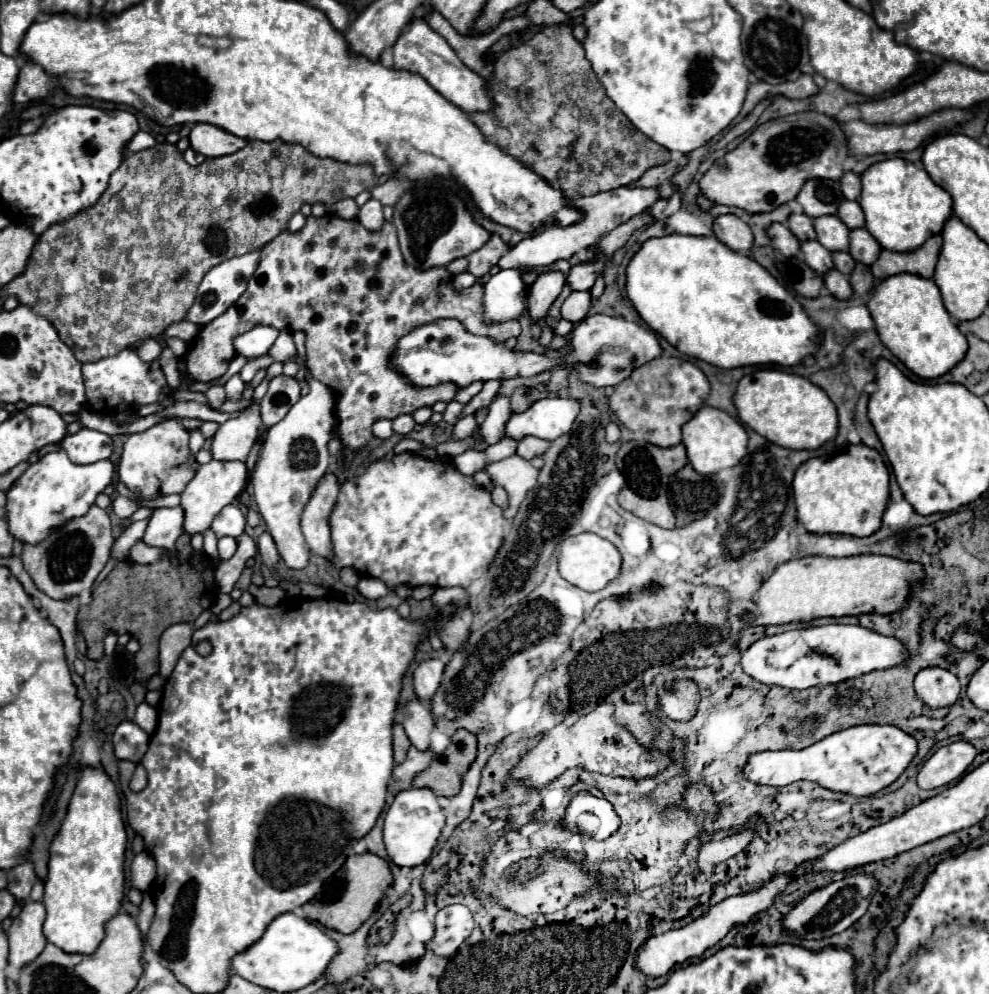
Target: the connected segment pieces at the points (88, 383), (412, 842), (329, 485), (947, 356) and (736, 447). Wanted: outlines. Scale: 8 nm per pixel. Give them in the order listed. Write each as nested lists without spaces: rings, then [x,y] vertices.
[[[125,348],[115,356],[101,358],[97,362],[85,362],[83,364],[83,380],[85,380],[85,396],[87,404],[101,412],[101,416],[109,414],[109,408],[115,410],[125,402],[129,408],[141,408],[153,402],[159,402],[159,398],[167,390],[165,374],[159,366],[153,362],[145,362],[139,358],[139,354],[133,348]]]
[[[411,788],[411,790],[399,792],[385,814],[385,826],[383,826],[383,840],[387,846],[389,858],[397,866],[407,866],[407,868],[425,864],[437,844],[437,838],[443,826],[445,826],[445,812],[439,806],[433,790]]]
[[[335,474],[323,476],[313,492],[313,498],[305,506],[303,520],[301,520],[301,530],[307,538],[311,552],[327,560],[333,558],[333,542],[329,536],[329,516],[337,504],[337,496],[339,496],[337,476]]]
[[[913,274],[889,276],[875,286],[867,308],[875,320],[881,342],[919,378],[935,380],[943,376],[965,356],[965,348],[969,348],[957,324],[949,312],[945,312],[941,292],[933,280]]]
[[[703,406],[683,426],[683,444],[687,448],[689,462],[703,476],[711,476],[711,474],[717,474],[719,470],[737,466],[745,458],[747,442],[749,442],[749,436],[745,432],[743,424],[739,420],[735,420],[733,416],[729,416],[727,412],[711,408],[711,406]]]

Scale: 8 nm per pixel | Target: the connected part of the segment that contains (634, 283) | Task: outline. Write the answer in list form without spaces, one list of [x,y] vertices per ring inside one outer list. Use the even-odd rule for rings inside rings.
[[[671,234],[671,236],[661,236],[661,238],[651,238],[647,242],[643,242],[643,246],[639,248],[639,252],[631,258],[629,266],[627,266],[627,296],[633,302],[635,310],[639,312],[639,316],[647,322],[647,326],[651,330],[655,330],[657,334],[661,334],[669,344],[673,344],[679,352],[697,358],[697,360],[705,360],[717,368],[739,368],[739,366],[797,366],[801,364],[807,356],[815,354],[819,350],[821,344],[821,336],[817,336],[817,324],[805,314],[805,310],[801,308],[801,304],[797,302],[797,298],[787,292],[761,264],[757,264],[753,258],[735,252],[731,248],[727,248],[725,244],[721,244],[715,236],[683,236],[683,234]]]

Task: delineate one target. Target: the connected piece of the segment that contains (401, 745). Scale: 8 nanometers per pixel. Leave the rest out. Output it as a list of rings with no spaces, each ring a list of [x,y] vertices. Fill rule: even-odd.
[[[401,724],[393,726],[393,750],[395,750],[395,764],[401,764],[407,756],[409,750],[409,738],[405,736],[405,730],[401,728]]]

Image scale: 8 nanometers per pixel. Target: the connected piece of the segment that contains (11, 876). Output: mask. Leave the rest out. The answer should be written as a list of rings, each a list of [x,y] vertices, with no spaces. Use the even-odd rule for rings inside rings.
[[[25,862],[25,864],[19,864],[15,868],[11,868],[7,872],[7,890],[13,894],[13,898],[19,902],[19,904],[25,904],[29,900],[29,894],[37,882],[37,876],[33,872],[33,864],[31,862]]]

